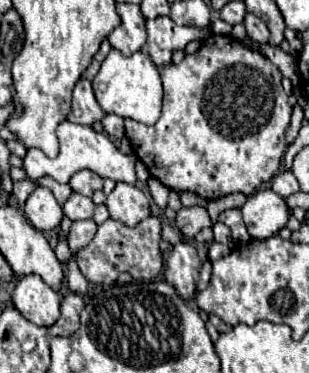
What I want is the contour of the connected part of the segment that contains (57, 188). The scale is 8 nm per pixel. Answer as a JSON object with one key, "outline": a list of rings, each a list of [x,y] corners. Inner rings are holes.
{"outline":[[[49,176],[39,178],[39,180],[37,180],[37,184],[47,186],[61,207],[63,207],[64,203],[67,202],[67,198],[73,194],[73,190],[71,190],[71,186],[69,186],[69,184],[59,184],[59,182],[55,182],[53,178],[49,178]]]}

